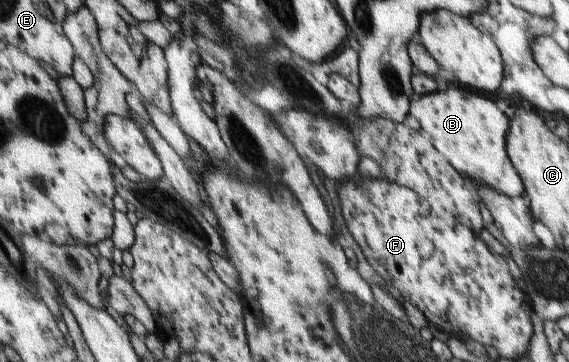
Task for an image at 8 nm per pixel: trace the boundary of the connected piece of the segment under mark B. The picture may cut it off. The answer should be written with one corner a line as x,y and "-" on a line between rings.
467,88
421,94
410,104
405,124
429,136
450,164
465,176
473,191
476,191
478,183
486,183
509,197
524,194
523,178
507,151
510,120
494,99

